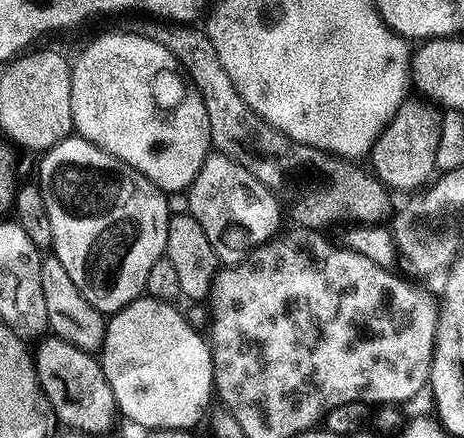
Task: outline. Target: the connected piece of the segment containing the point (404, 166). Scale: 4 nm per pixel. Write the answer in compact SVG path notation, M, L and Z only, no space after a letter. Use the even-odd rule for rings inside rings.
M411 104L400 107L399 111L391 116L391 122L381 132L381 136L377 136L377 140L373 144L369 155L369 170L375 178L383 183L388 191L403 190L399 192L415 192L423 186L431 178L431 173L436 173L435 153L438 148L439 126L441 114L434 105L431 104Z

